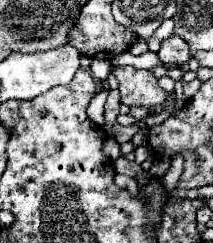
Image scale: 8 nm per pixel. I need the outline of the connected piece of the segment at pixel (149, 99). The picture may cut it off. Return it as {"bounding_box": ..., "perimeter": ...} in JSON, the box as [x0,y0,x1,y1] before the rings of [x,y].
{"bounding_box":[111,67,167,109],"perimeter":[[[113,67],[111,73],[119,81],[121,103],[141,105],[153,109],[167,99],[167,91],[157,85],[157,79],[149,71],[139,71],[135,67]]]}

